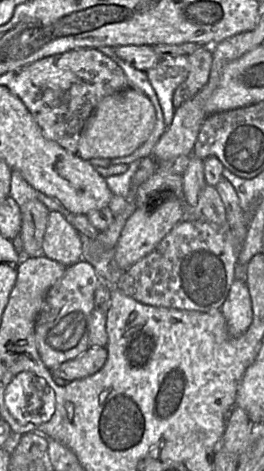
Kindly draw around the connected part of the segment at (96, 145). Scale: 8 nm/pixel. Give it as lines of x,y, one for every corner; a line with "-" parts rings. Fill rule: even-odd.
129,87
104,97
90,116
80,137
77,155
86,161
95,158
125,157
138,149
150,136
156,124
156,112
150,99

